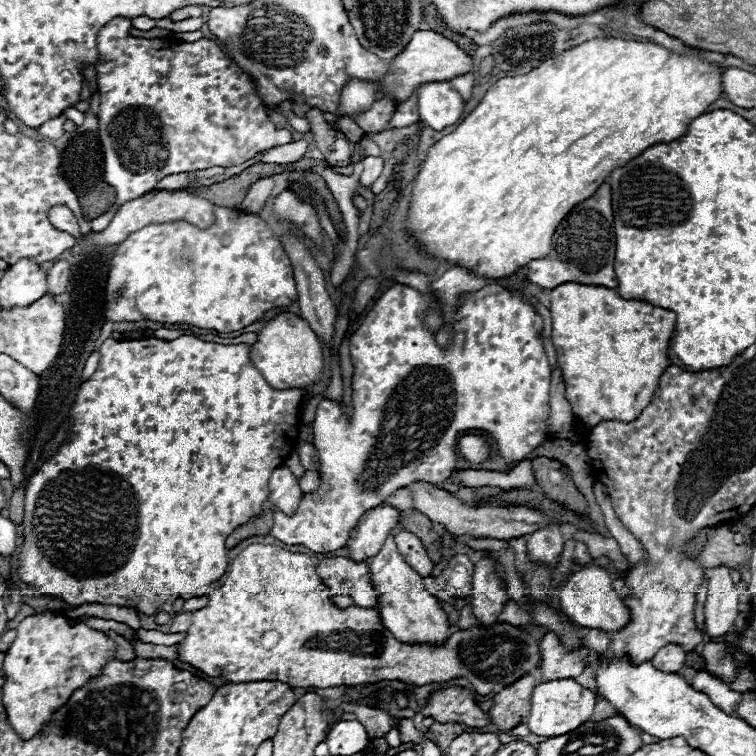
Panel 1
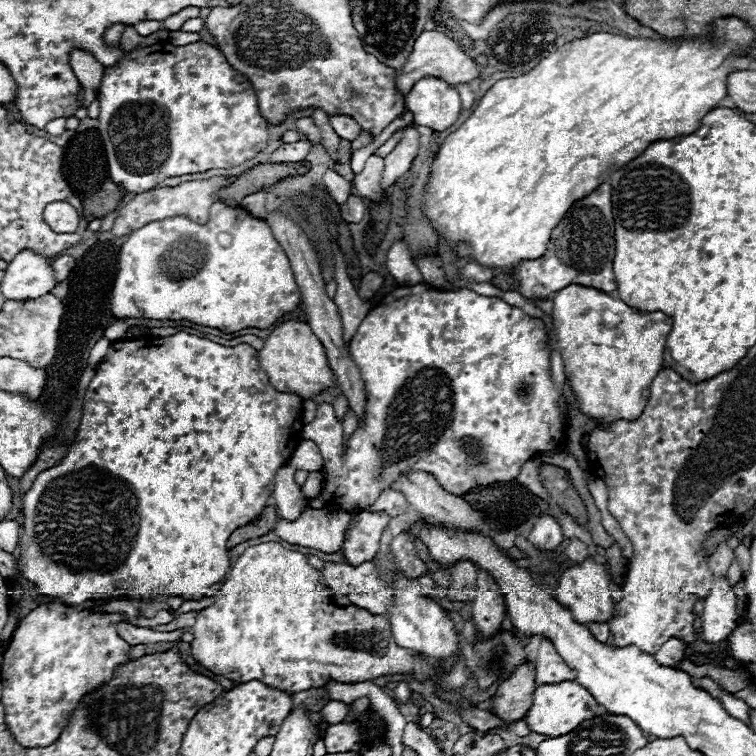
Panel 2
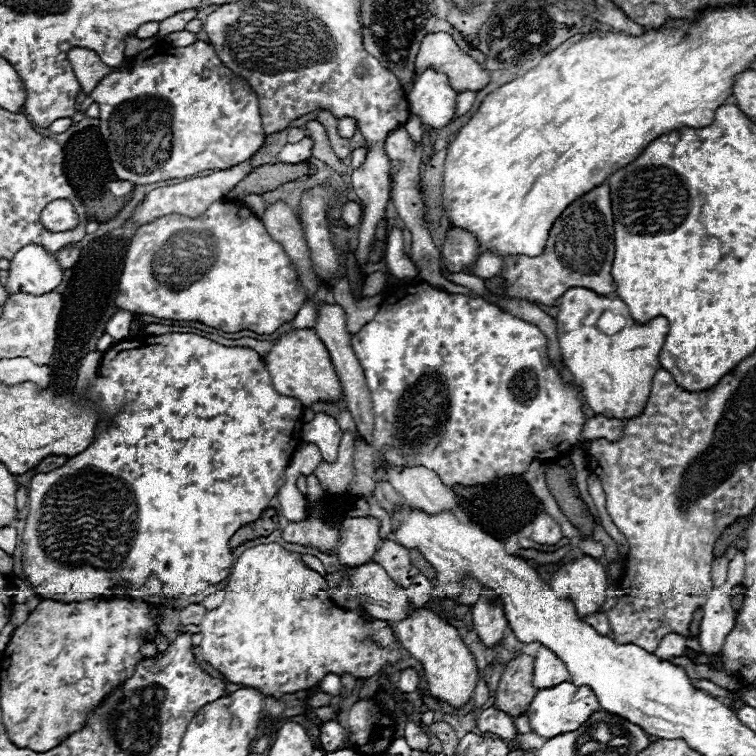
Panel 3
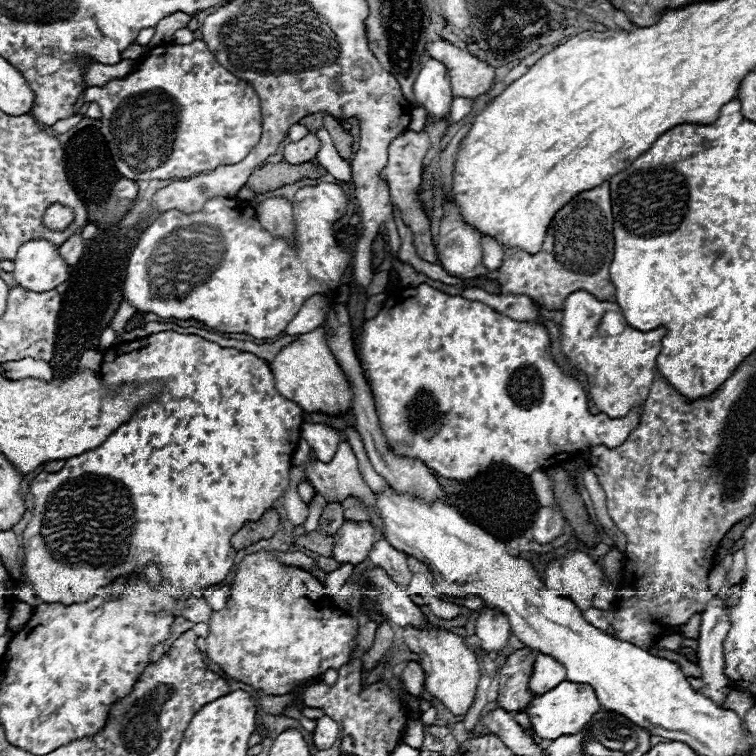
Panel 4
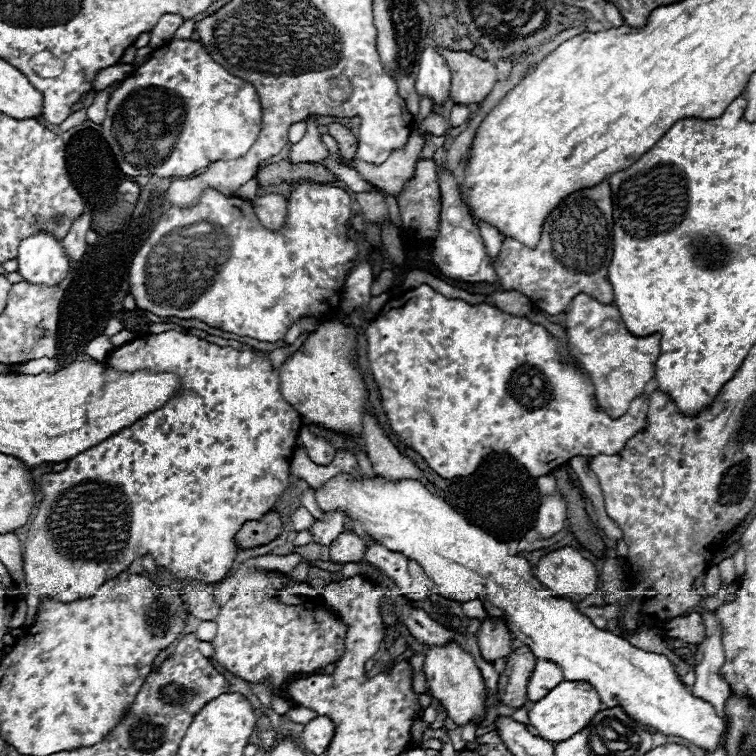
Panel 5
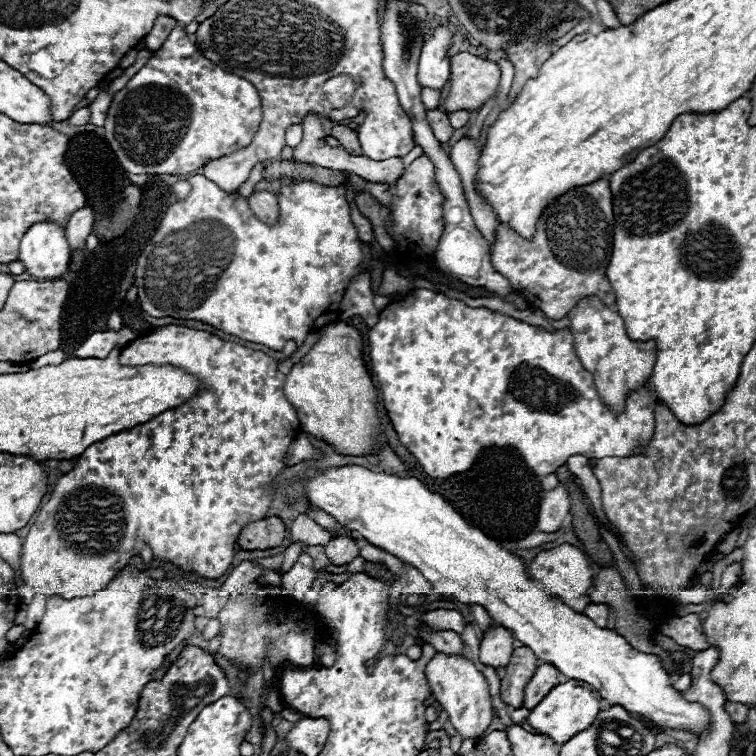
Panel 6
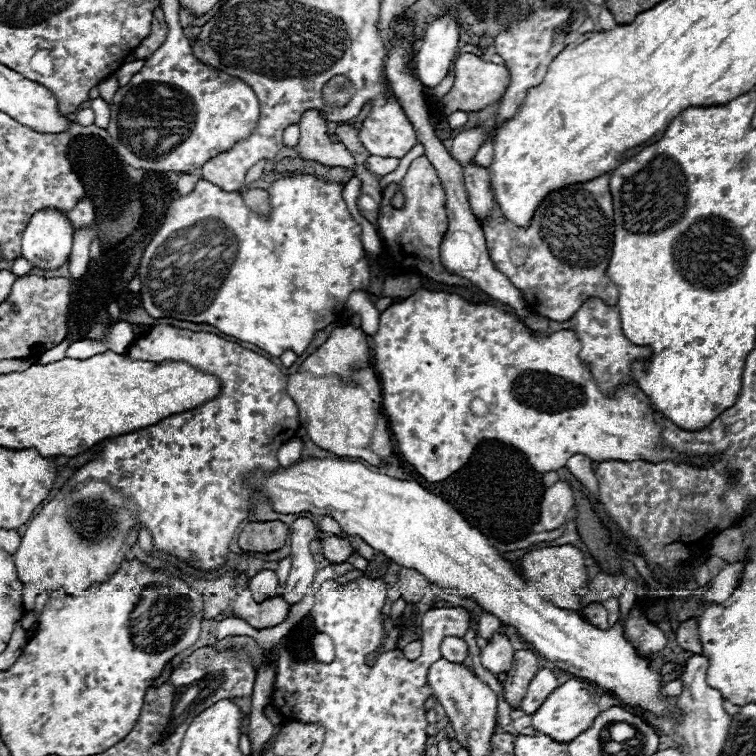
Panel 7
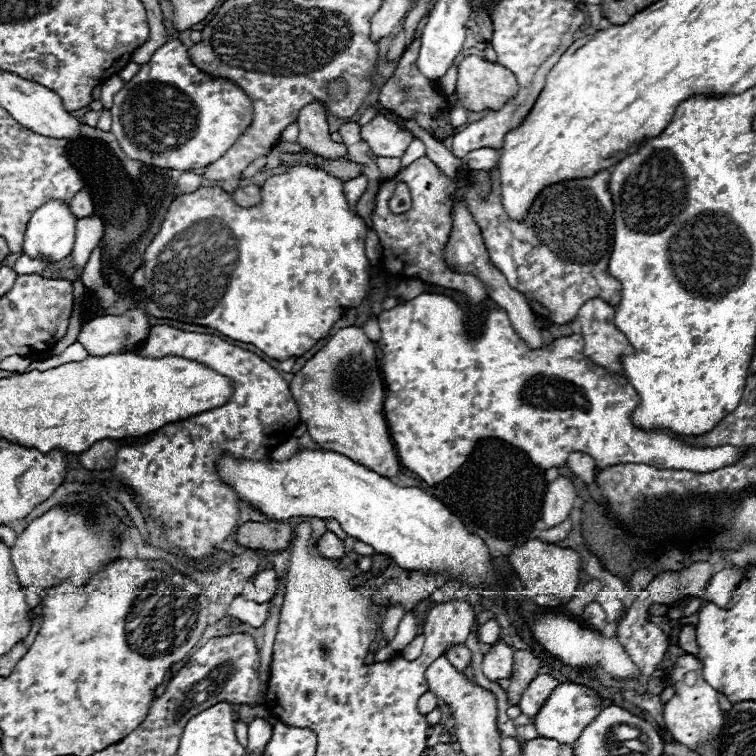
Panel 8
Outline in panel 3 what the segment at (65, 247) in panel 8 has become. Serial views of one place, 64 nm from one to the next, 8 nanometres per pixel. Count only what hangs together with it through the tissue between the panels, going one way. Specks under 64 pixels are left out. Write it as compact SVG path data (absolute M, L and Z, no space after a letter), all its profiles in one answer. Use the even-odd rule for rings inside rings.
M30 244L16 252L8 268L8 294L32 294L40 296L52 292L64 278L54 254L46 252L42 246Z

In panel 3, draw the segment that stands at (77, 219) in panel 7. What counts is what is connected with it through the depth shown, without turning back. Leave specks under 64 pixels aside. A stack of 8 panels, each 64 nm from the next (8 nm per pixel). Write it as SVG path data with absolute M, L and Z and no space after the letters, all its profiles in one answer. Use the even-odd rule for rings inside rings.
M64 248L64 250L60 250L60 252L56 254L56 260L58 260L60 268L68 270L68 268L72 268L72 266L78 262L78 256L80 256L78 250L74 250L74 248Z

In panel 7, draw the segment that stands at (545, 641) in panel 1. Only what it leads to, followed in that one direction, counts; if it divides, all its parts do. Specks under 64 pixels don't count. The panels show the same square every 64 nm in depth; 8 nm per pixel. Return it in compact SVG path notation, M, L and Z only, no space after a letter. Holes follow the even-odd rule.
M540 668L540 670L536 672L536 676L532 678L532 682L528 684L528 690L526 690L524 700L520 702L520 708L522 708L526 714L536 712L536 708L540 708L540 704L546 700L546 696L548 696L556 686L558 686L558 680L556 680L554 670L550 670L550 668Z

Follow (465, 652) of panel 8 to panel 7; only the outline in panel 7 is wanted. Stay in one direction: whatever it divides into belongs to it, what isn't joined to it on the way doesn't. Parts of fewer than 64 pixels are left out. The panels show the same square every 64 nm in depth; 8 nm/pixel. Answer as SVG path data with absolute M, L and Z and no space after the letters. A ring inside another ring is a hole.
M446 636L442 642L440 642L440 652L446 660L450 662L464 662L466 654L468 654L468 646L462 638L458 636Z

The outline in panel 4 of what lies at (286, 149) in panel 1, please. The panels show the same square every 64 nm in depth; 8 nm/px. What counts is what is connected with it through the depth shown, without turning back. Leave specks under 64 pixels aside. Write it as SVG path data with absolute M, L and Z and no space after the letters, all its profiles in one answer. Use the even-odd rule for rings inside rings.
M314 132L306 134L300 142L292 142L292 160L314 160L316 158L316 152L320 148L320 142L318 138L314 136Z

